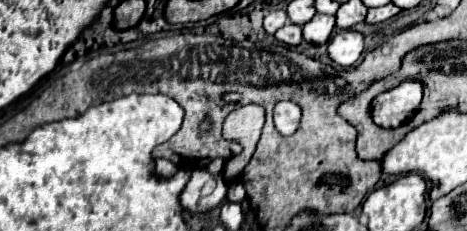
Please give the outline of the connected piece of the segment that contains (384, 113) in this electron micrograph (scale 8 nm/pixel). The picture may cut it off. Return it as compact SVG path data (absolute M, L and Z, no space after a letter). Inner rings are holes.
M404 81L398 87L380 93L372 101L372 119L380 127L400 127L414 113L418 111L418 105L422 101L422 85L416 81Z

